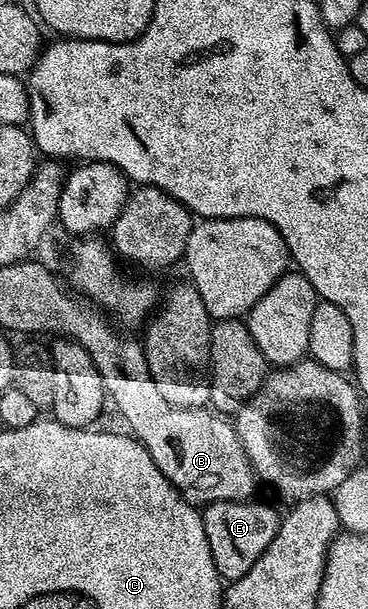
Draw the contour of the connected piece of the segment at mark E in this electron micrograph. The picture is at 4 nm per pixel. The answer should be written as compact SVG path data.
M249 500L247 502L210 502L203 507L204 527L206 538L210 540L210 554L214 556L214 564L218 568L221 578L228 582L237 582L270 548L270 540L280 527L281 511L267 506L264 502Z

